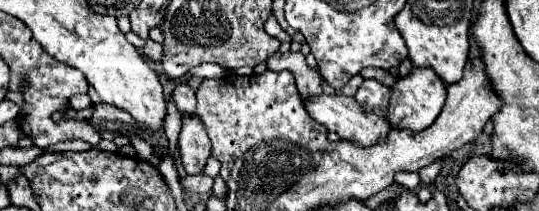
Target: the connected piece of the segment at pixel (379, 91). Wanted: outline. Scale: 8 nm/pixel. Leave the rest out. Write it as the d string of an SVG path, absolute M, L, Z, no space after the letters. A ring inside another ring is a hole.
M363 80L361 88L355 94L355 100L363 106L363 110L385 116L389 96L391 96L391 88L379 84L377 80Z

